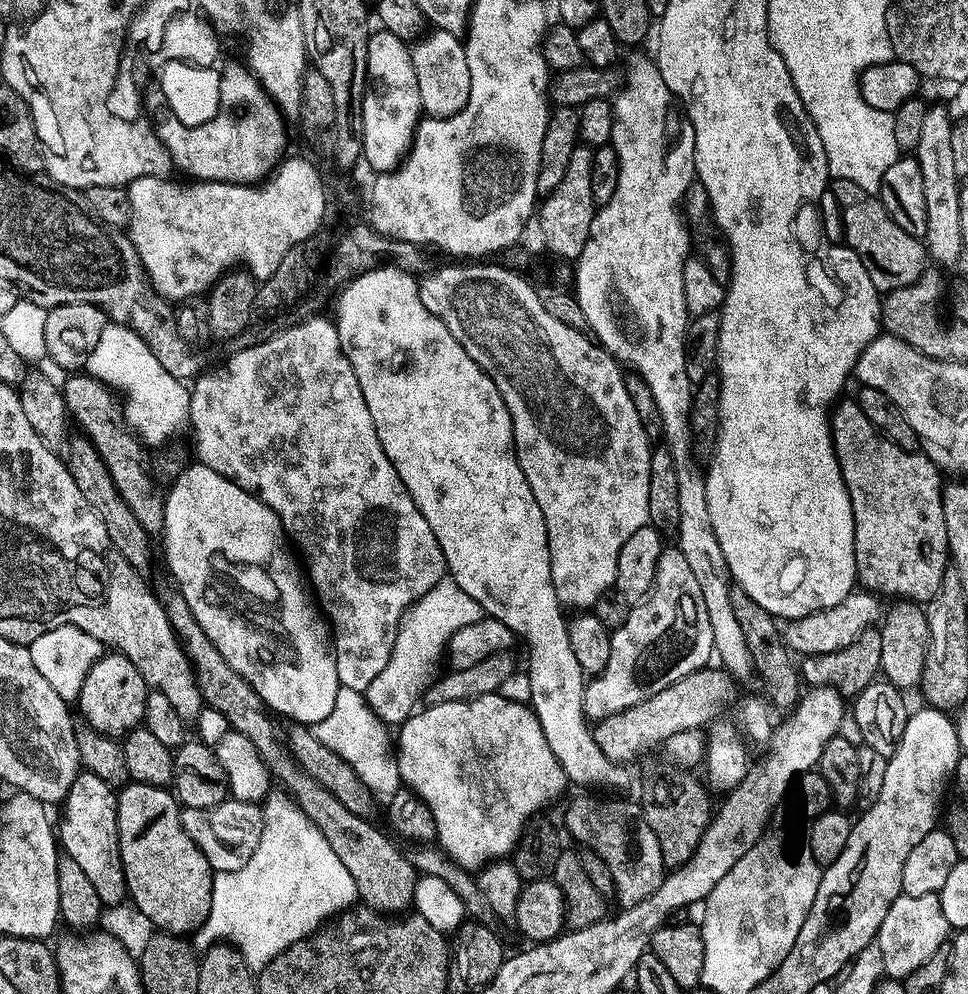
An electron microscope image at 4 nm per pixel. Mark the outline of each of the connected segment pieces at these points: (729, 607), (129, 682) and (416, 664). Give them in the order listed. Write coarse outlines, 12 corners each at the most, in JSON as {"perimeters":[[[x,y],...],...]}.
{"perimeters":[[[678,494],[678,547],[702,589],[712,647],[733,678],[753,675],[730,603],[730,569],[706,500]],[[101,654],[82,682],[79,715],[123,737],[143,725],[149,691],[134,662]],[[450,578],[404,611],[367,695],[402,707],[452,635],[481,619]]]}

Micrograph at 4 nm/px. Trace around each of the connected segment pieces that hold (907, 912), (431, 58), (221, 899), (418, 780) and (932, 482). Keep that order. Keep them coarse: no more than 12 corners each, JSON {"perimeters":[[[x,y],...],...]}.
{"perimeters":[[[902,894],[874,943],[903,978],[945,947],[939,895]],[[437,28],[411,45],[421,109],[458,114],[470,98],[461,37]],[[291,795],[246,866],[213,875],[190,940],[260,973],[358,900]],[[527,703],[421,707],[395,749],[435,843],[513,851],[570,781]],[[888,441],[852,452],[865,589],[927,602],[950,553],[939,475]]]}

